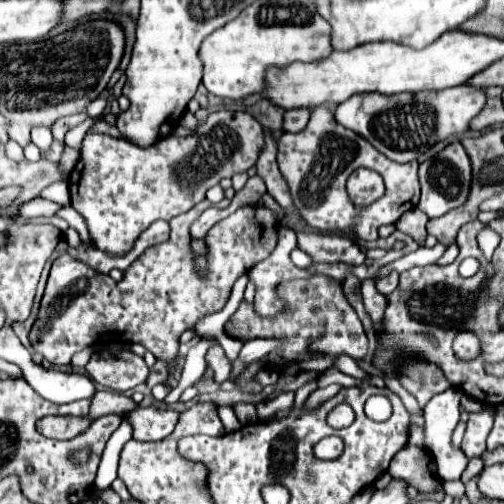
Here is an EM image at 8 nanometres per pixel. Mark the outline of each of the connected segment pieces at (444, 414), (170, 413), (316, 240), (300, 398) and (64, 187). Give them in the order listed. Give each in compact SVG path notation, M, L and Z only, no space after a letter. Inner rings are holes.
M451 387L443 393L439 393L437 397L433 397L427 405L425 405L425 411L423 411L423 417L425 417L425 425L423 425L423 435L425 435L425 449L433 453L435 457L435 463L437 463L437 473L441 477L441 481L453 481L453 479L459 479L461 473L465 471L467 467L467 457L465 453L455 447L451 443L451 435L455 431L455 425L459 421L459 401L461 401L463 393L457 389L457 387Z
M139 407L129 413L131 425L133 425L133 435L137 441L159 441L167 435L173 433L177 421L179 421L179 411L175 409L165 409L165 407Z
M307 231L297 233L297 247L311 255L315 263L349 263L361 265L365 261L365 253L357 243L337 235L315 235Z
M317 380L307 383L299 388L295 394L295 402L293 407L301 407L312 391L317 388Z
M56 182L45 188L40 194L41 198L55 201L60 205L70 204L69 184L66 182Z

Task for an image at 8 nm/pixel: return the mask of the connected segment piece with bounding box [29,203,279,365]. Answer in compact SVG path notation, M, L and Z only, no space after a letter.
M259 203L239 207L233 215L229 215L227 219L213 225L209 229L209 233L203 237L203 241L207 245L207 273L199 275L197 267L195 267L195 255L191 251L189 227L191 227L191 219L197 219L197 215L203 211L201 207L203 205L195 205L185 215L171 219L169 221L171 237L165 243L155 245L153 249L147 249L125 271L125 275L119 283L113 281L109 275L95 273L87 265L79 265L79 261L73 261L73 257L69 257L67 253L57 257L51 267L49 279L47 279L47 289L45 289L45 295L41 301L39 317L29 333L29 341L31 341L33 349L43 359L47 359L55 365L69 365L71 357L75 353L79 353L81 349L103 345L103 343L119 343L119 337L121 337L121 343L139 343L147 351L151 351L157 359L165 359L165 361L169 361L169 365L173 365L173 359L179 351L181 333L185 329L189 329L197 319L201 319L209 313L221 311L231 295L233 283L241 275L249 273L249 269L253 269L253 265L257 265L259 261L267 259L273 253L273 249L277 245L277 235L279 235L279 229L277 229L279 221L271 209L267 209Z

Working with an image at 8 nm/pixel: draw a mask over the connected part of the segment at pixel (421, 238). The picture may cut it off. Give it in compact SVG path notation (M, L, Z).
M413 209L413 211L407 211L405 217L401 217L401 221L395 223L395 227L399 231L407 231L421 247L425 245L425 223L427 223L427 217L419 211L419 209Z

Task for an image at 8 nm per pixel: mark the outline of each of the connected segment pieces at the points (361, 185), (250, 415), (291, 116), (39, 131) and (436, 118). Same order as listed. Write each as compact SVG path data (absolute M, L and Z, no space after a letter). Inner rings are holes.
M357 169L347 179L347 193L357 209L365 209L385 193L385 185L379 173L371 169Z
M237 403L233 407L235 407L235 413L237 413L237 417L239 417L239 421L243 426L257 423L257 413L255 413L253 403Z
M291 109L285 113L285 131L291 131L291 133L297 133L297 131L303 131L309 123L309 117L311 117L311 109Z
M43 125L33 127L33 129L31 129L31 139L33 139L33 143L35 143L37 147L41 147L41 151L49 149L49 147L51 147L51 141L53 141L51 127L43 127Z
M461 85L443 91L419 91L419 93L397 93L397 95L353 95L343 101L335 119L343 127L355 131L367 139L377 151L397 163L415 161L435 143L445 141L451 135L463 135L469 131L469 123L477 113L483 111L487 103L485 89ZM369 99L375 99L371 103Z

